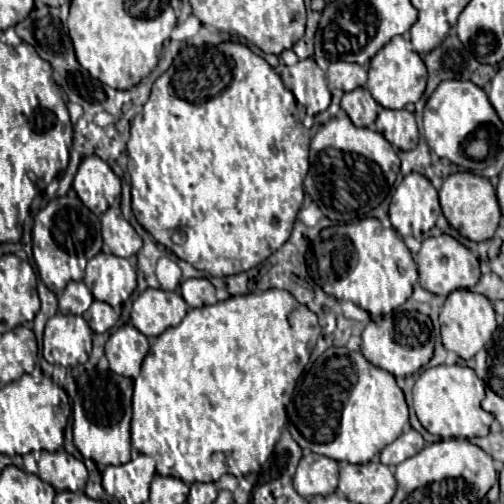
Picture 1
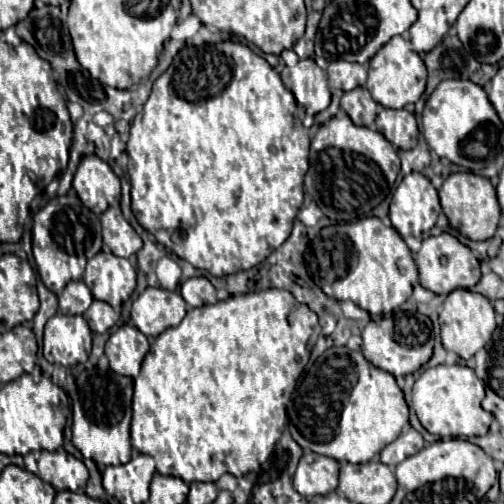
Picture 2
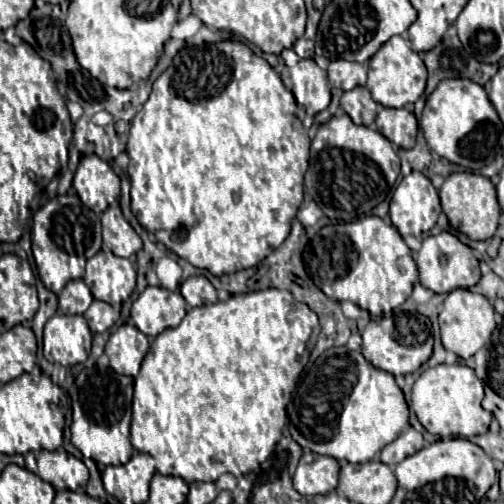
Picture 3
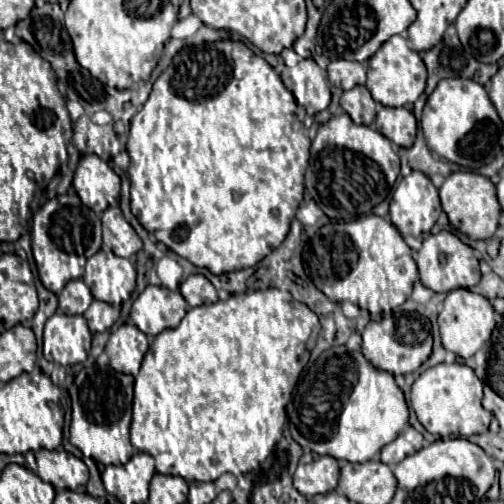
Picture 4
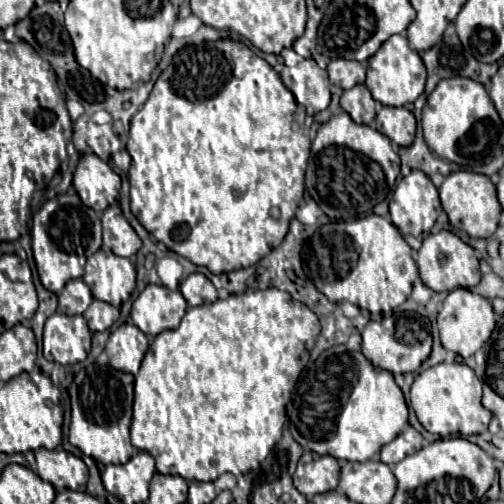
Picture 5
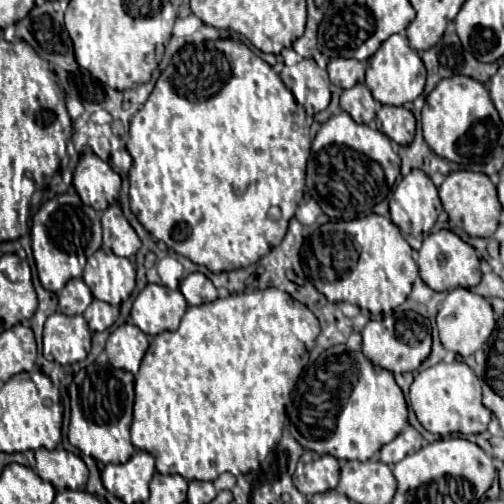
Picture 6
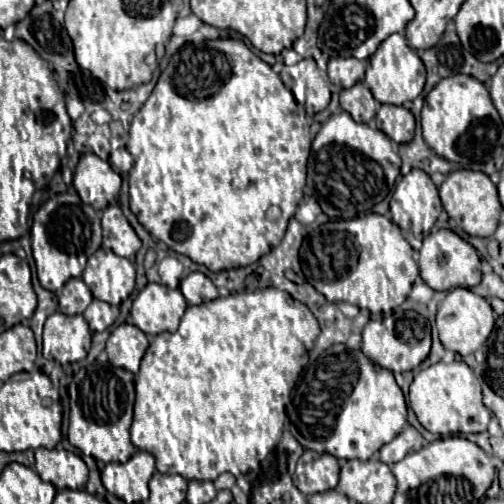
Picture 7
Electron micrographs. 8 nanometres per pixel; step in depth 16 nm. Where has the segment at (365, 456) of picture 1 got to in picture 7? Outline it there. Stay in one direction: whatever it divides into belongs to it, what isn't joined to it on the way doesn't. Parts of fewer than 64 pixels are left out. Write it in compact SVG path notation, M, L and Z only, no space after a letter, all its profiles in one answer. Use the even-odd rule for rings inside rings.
M356 352L356 364L360 364L360 374L352 392L348 392L348 400L344 400L344 408L340 408L340 416L336 416L336 436L324 444L324 452L332 452L332 456L342 460L370 460L384 444L398 436L408 416L404 394L392 372L372 364L362 352Z

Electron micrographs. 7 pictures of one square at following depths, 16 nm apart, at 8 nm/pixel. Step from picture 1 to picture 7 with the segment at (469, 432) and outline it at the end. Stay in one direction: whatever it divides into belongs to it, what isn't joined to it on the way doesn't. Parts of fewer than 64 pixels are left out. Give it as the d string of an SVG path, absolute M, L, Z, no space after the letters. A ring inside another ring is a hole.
M454 360L452 364L438 362L426 370L420 370L410 384L410 406L416 412L418 422L434 434L476 434L484 432L490 422L490 412L482 404L482 388L480 380L472 372L472 368L462 362Z

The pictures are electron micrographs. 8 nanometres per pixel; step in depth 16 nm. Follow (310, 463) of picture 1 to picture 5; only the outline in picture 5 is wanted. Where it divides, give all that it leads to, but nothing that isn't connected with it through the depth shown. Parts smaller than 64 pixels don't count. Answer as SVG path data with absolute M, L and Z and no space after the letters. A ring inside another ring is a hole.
M304 452L294 472L294 486L304 496L324 494L338 486L340 466L332 456L316 456L316 452Z

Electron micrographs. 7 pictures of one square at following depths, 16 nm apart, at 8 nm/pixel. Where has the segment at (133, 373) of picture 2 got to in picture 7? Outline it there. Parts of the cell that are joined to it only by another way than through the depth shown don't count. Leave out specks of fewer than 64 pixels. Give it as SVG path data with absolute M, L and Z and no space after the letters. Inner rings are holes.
M120 324L106 342L110 364L116 368L124 368L132 374L138 372L146 348L148 348L148 338L134 324Z

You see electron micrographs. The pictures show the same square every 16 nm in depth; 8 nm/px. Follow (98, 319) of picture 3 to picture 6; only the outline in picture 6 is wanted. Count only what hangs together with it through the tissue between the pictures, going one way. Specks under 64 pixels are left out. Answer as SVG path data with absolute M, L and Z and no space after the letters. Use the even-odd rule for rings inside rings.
M94 300L92 308L88 308L88 312L84 312L84 318L90 326L92 332L104 332L114 324L119 316L119 308L102 302L102 300Z

